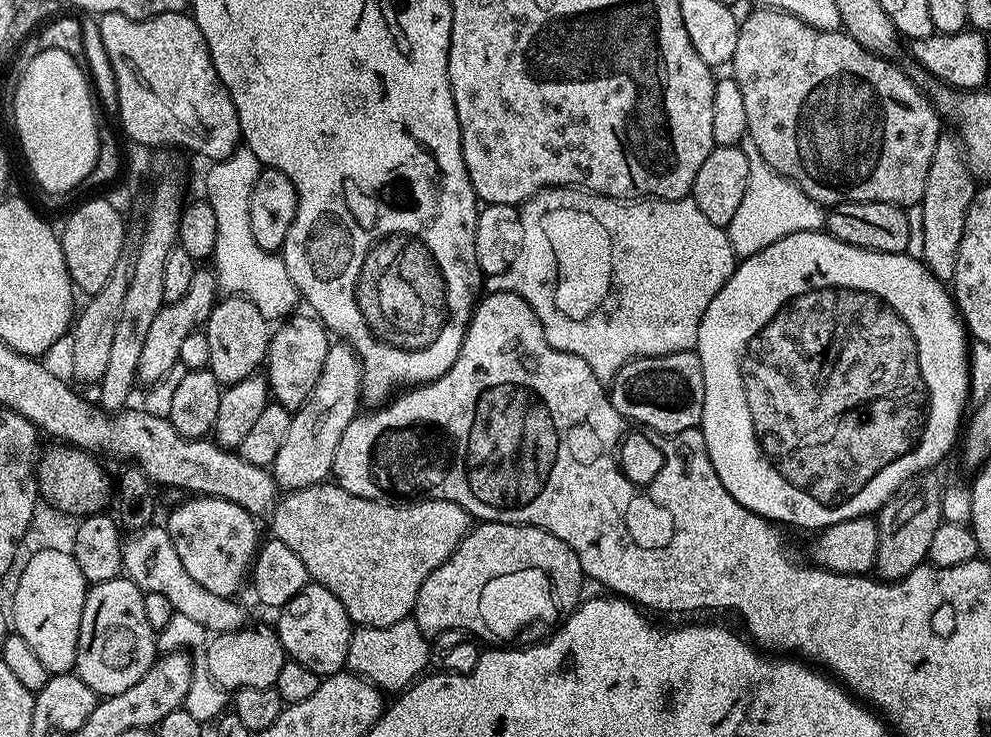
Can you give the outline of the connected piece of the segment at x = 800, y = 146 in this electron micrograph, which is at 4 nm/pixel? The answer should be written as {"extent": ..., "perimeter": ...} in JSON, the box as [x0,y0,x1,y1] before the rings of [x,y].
{"extent":[730,6,942,206],"perimeter":[[[757,6],[748,17],[740,20],[738,46],[734,49],[734,58],[730,65],[731,79],[738,82],[738,90],[742,90],[742,99],[746,105],[747,139],[752,140],[754,146],[758,146],[758,154],[762,154],[762,158],[772,169],[788,180],[793,180],[818,205],[835,206],[853,200],[886,202],[901,206],[919,205],[926,190],[926,174],[930,174],[930,158],[934,158],[934,146],[938,146],[938,138],[942,135],[942,120],[925,89],[919,88],[902,69],[895,68],[892,63],[891,59],[867,52],[853,36],[843,30],[818,30],[780,8]]]}

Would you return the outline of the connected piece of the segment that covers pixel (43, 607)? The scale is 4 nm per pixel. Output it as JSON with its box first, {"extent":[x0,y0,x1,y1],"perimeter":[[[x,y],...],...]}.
{"extent":[10,550,89,674],"perimeter":[[[57,550],[34,554],[18,578],[17,592],[10,601],[10,624],[15,635],[26,638],[30,650],[34,650],[50,674],[68,674],[75,669],[82,610],[89,587],[72,554]]]}

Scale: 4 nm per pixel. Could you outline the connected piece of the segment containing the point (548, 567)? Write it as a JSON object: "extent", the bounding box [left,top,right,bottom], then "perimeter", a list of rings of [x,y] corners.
{"extent":[414,522,586,646],"perimeter":[[[480,522],[473,527],[472,531],[464,535],[458,550],[454,550],[454,554],[450,554],[450,558],[446,562],[442,562],[442,566],[438,566],[438,570],[434,570],[424,579],[422,586],[418,590],[414,619],[425,634],[435,634],[445,632],[451,628],[460,628],[463,632],[471,632],[477,640],[488,646],[527,646],[537,643],[541,638],[547,637],[553,629],[563,624],[564,619],[571,612],[576,611],[576,605],[581,603],[582,600],[580,591],[583,590],[584,584],[586,585],[586,577],[582,566],[578,562],[578,554],[574,554],[574,550],[570,550],[570,546],[566,546],[566,542],[562,542],[562,538],[554,538],[554,534],[529,524]]]}

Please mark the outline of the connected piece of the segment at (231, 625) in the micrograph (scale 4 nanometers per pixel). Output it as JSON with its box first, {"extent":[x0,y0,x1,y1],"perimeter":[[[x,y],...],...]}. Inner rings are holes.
{"extent":[120,522,245,633],"perimeter":[[[153,522],[146,528],[135,529],[129,535],[132,537],[123,541],[120,549],[123,575],[133,580],[143,593],[163,594],[170,601],[173,612],[186,614],[193,622],[198,622],[205,633],[233,632],[245,627],[244,608],[239,599],[210,594],[206,586],[198,586],[198,582],[190,578],[186,566],[182,566],[182,558],[178,558],[178,550],[174,550],[167,527],[160,525],[159,528],[158,524]]]}

